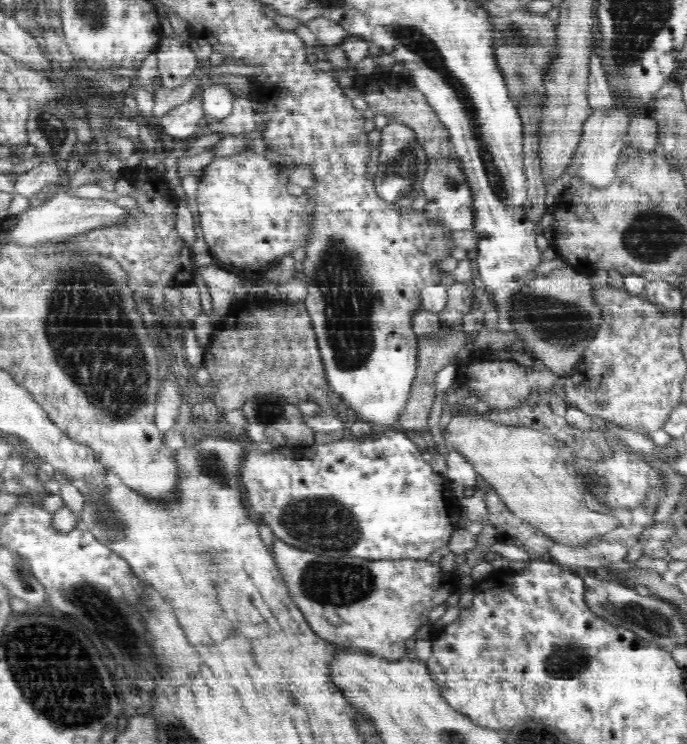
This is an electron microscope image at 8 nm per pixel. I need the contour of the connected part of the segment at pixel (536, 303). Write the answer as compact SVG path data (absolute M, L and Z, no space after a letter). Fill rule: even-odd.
M568 266L545 275L535 275L512 296L512 326L518 339L538 357L550 372L570 376L590 340L602 326L602 309L594 301L592 277Z

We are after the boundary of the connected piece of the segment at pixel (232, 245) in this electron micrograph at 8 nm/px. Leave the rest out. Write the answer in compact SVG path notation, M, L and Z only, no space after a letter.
M242 151L224 155L203 168L196 191L196 204L200 216L200 226L210 254L220 268L238 274L240 278L255 279L263 277L270 268L276 267L280 258L291 255L296 248L306 247L308 234L312 230L312 209L310 198L290 196L286 185L278 181L279 170L272 166L263 154Z

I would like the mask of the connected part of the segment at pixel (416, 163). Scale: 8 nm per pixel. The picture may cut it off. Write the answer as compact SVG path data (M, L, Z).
M395 120L388 121L381 129L379 146L377 173L373 179L378 197L398 208L411 208L423 192L422 180L428 166L426 151L418 144L414 131Z

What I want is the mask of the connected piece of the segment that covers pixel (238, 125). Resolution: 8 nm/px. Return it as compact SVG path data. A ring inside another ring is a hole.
M235 97L232 112L213 123L212 129L223 135L247 135L257 127L255 112L250 108L251 97Z

